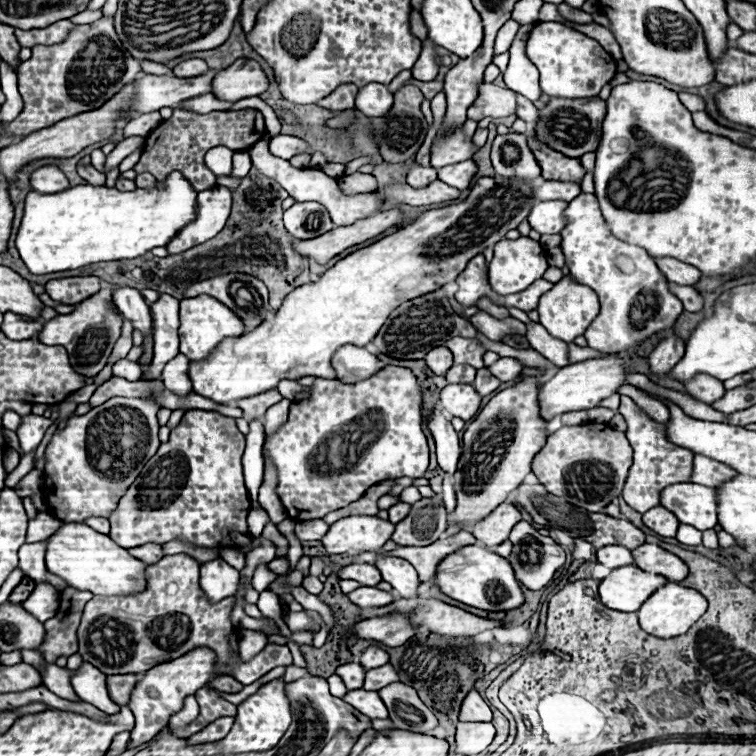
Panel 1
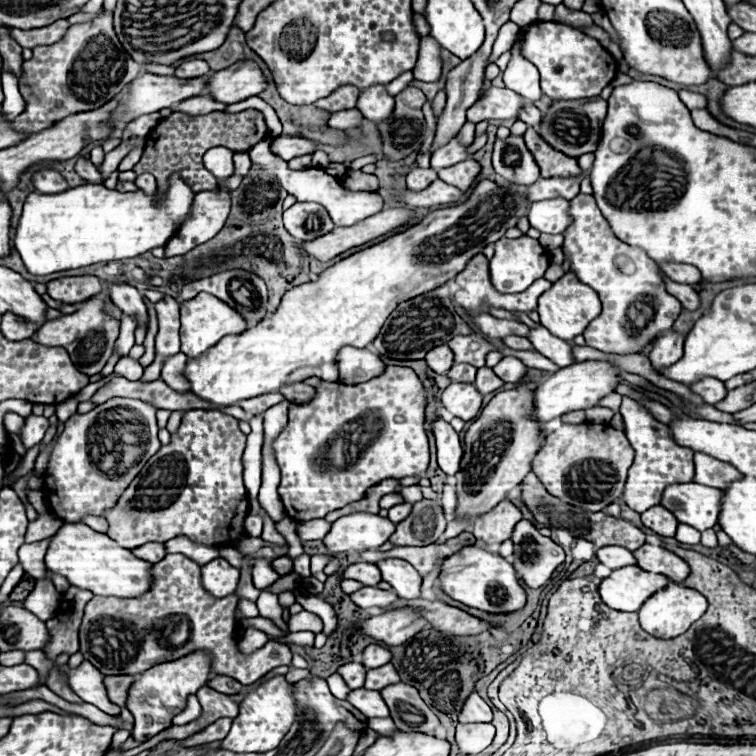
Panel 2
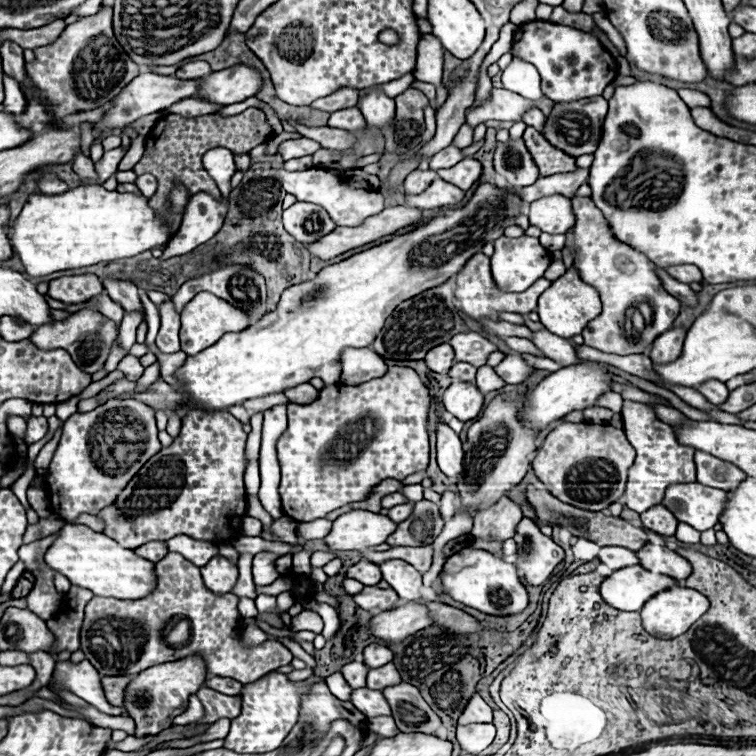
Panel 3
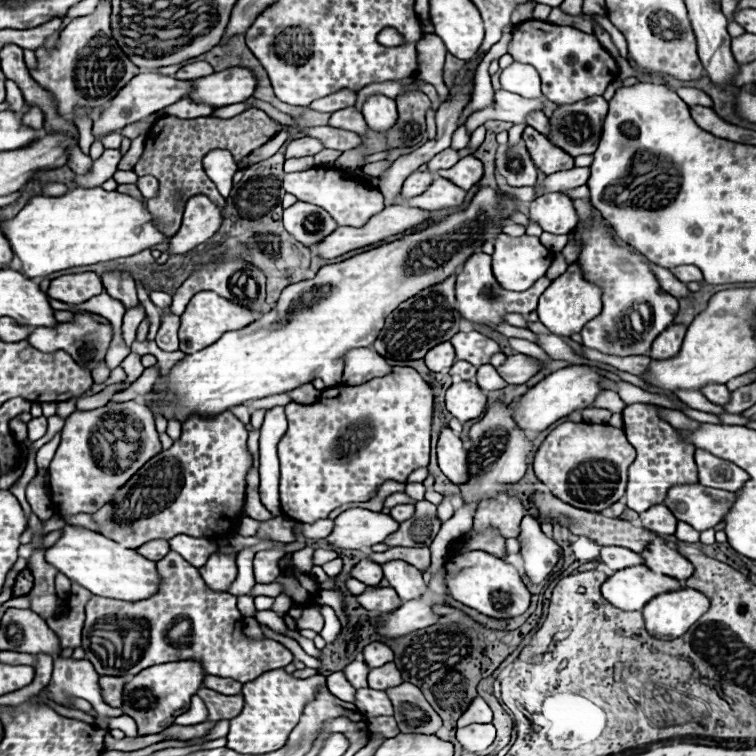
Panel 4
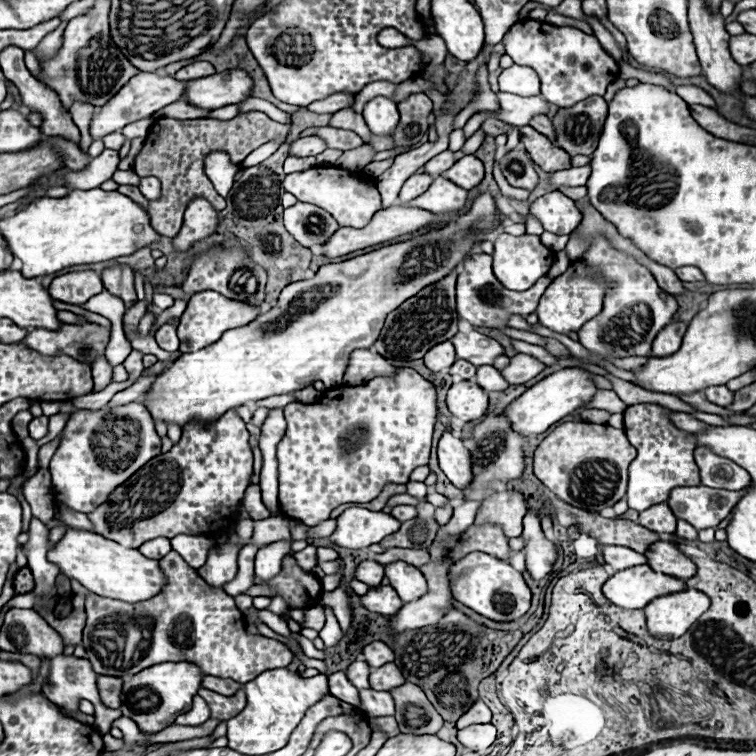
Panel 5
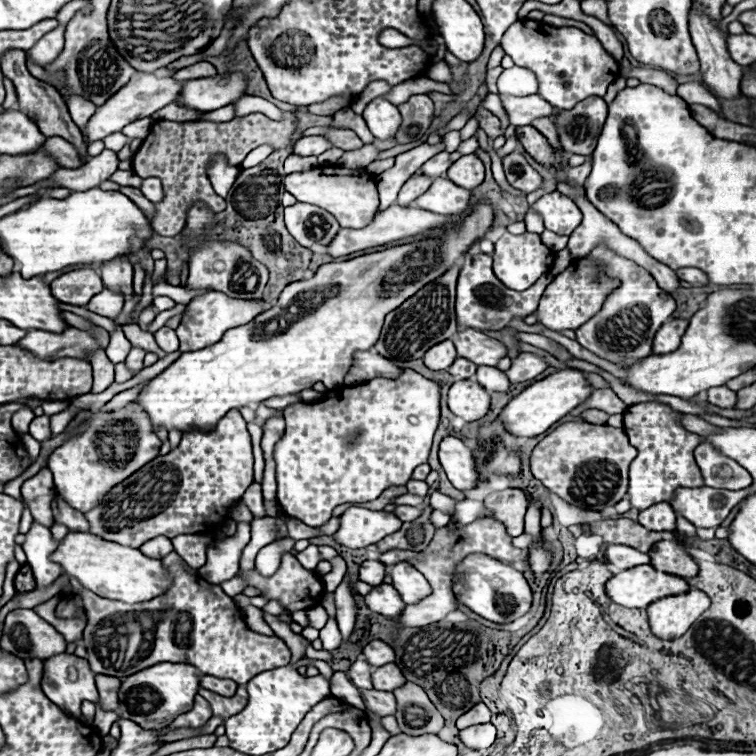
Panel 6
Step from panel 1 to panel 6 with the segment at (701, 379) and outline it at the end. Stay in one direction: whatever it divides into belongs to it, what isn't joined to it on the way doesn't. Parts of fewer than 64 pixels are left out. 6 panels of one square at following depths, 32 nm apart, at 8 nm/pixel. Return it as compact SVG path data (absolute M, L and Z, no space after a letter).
M716 386L712 390L706 390L706 394L708 394L708 402L720 408L732 408L736 404L736 392L728 390L726 386Z

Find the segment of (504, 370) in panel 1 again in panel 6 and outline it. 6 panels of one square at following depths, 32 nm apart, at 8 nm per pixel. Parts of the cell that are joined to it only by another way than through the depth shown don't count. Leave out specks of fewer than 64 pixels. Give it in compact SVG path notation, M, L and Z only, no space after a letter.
M518 354L514 360L512 360L512 366L504 372L508 376L508 380L512 384L518 384L518 382L526 382L526 380L532 380L536 378L540 372L544 372L548 368L548 364L540 358L540 356L534 356L534 354Z

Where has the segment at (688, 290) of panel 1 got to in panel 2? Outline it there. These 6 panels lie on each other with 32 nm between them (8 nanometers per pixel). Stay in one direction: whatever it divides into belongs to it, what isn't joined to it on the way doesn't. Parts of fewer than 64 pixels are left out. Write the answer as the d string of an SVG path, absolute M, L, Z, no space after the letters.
M664 278L664 280L666 280L666 290L672 296L676 296L686 310L698 310L700 308L700 296L692 286L680 286L678 282L672 282L670 278Z

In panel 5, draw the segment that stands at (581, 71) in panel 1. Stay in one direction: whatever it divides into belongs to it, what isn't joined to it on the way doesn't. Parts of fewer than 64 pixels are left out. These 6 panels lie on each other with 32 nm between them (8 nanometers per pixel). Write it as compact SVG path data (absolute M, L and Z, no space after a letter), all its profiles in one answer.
M536 20L516 22L506 34L506 54L512 56L516 64L530 66L538 72L542 82L542 96L560 108L572 106L588 96L604 96L606 86L616 80L618 64L600 46L600 42L570 26L552 26Z

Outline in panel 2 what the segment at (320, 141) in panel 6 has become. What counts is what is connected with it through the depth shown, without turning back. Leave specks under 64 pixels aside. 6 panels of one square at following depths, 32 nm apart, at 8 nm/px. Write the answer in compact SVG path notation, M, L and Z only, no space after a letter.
M278 136L272 140L270 150L280 156L282 160L290 160L302 154L312 154L316 148L310 140L306 138L296 138L296 136Z

